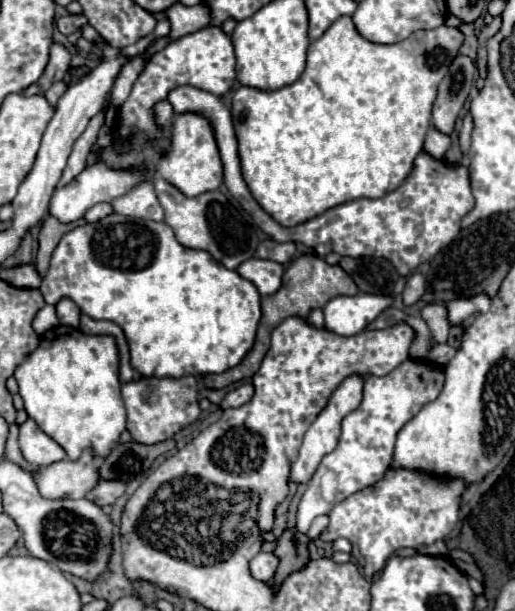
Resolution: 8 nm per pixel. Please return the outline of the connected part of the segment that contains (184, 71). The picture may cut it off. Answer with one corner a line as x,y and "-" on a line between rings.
208,25
196,33
170,41
162,51
152,55
146,69
138,75
138,79
130,91
130,97
120,107
118,119
124,125
122,127
124,133
128,133
132,125
136,125
144,133
148,133
148,137
158,137
158,127
150,115
150,109
156,101
166,99
168,91
176,85
194,85
202,91
208,91
208,93
220,97
234,83
234,65
236,65
234,45
232,45
230,35
226,35
222,31
222,27

